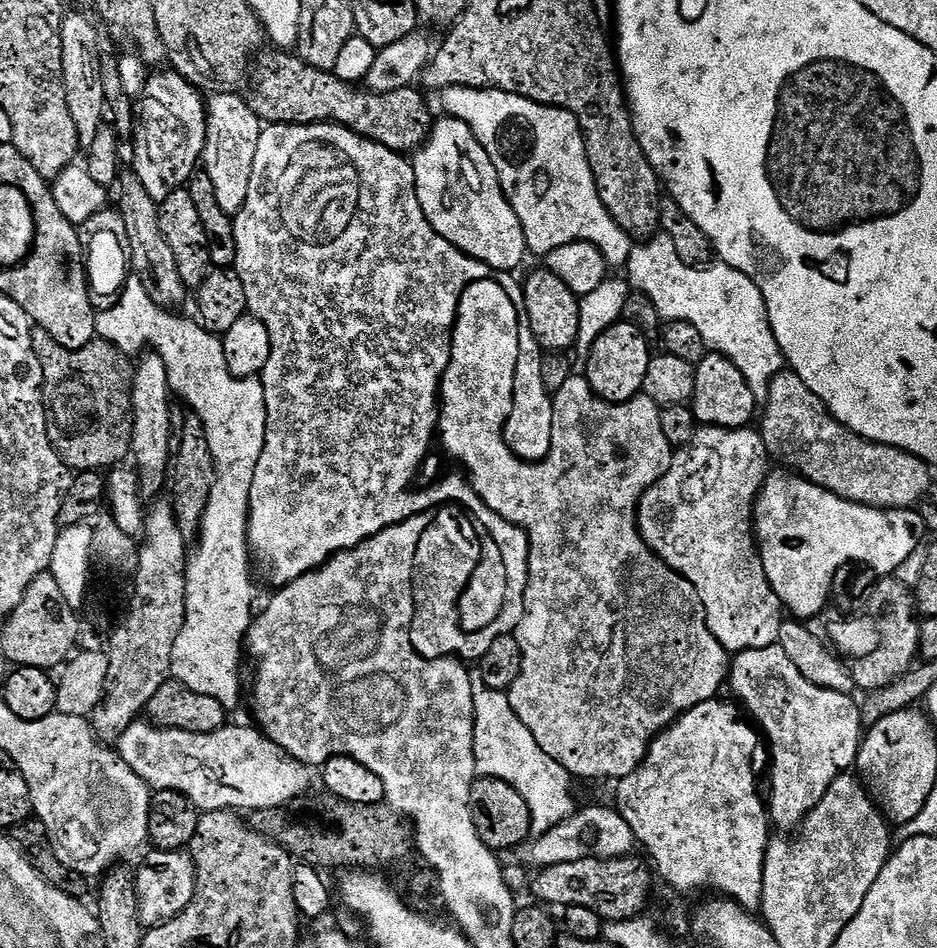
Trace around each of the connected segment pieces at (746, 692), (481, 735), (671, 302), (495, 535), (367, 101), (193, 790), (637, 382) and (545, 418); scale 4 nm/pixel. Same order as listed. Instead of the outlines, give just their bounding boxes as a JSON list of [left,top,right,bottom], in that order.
[[730,646,862,829],[472,674,578,834],[626,234,786,402],[452,503,528,662],[247,50,434,154],[118,718,313,813],[586,322,654,404],[504,321,553,462]]

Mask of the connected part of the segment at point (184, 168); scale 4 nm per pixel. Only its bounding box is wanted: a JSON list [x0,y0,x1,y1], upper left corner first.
[130,70,208,202]

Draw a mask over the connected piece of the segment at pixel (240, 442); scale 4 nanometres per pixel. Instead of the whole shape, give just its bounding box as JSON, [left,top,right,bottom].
[96,275,266,710]

